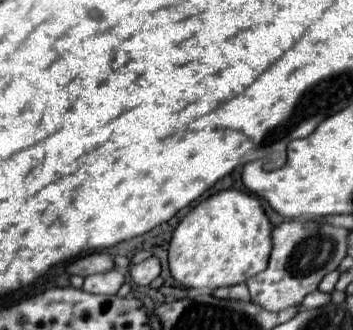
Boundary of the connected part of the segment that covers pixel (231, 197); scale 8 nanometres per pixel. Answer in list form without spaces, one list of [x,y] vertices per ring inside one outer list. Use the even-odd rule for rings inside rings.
[[[223,190],[199,202],[175,228],[173,238],[169,242],[169,272],[179,286],[213,292],[215,288],[221,288],[221,286],[243,284],[253,274],[259,274],[261,270],[265,270],[269,254],[271,254],[271,246],[273,246],[271,224],[259,200],[251,194],[243,194],[237,190]]]

